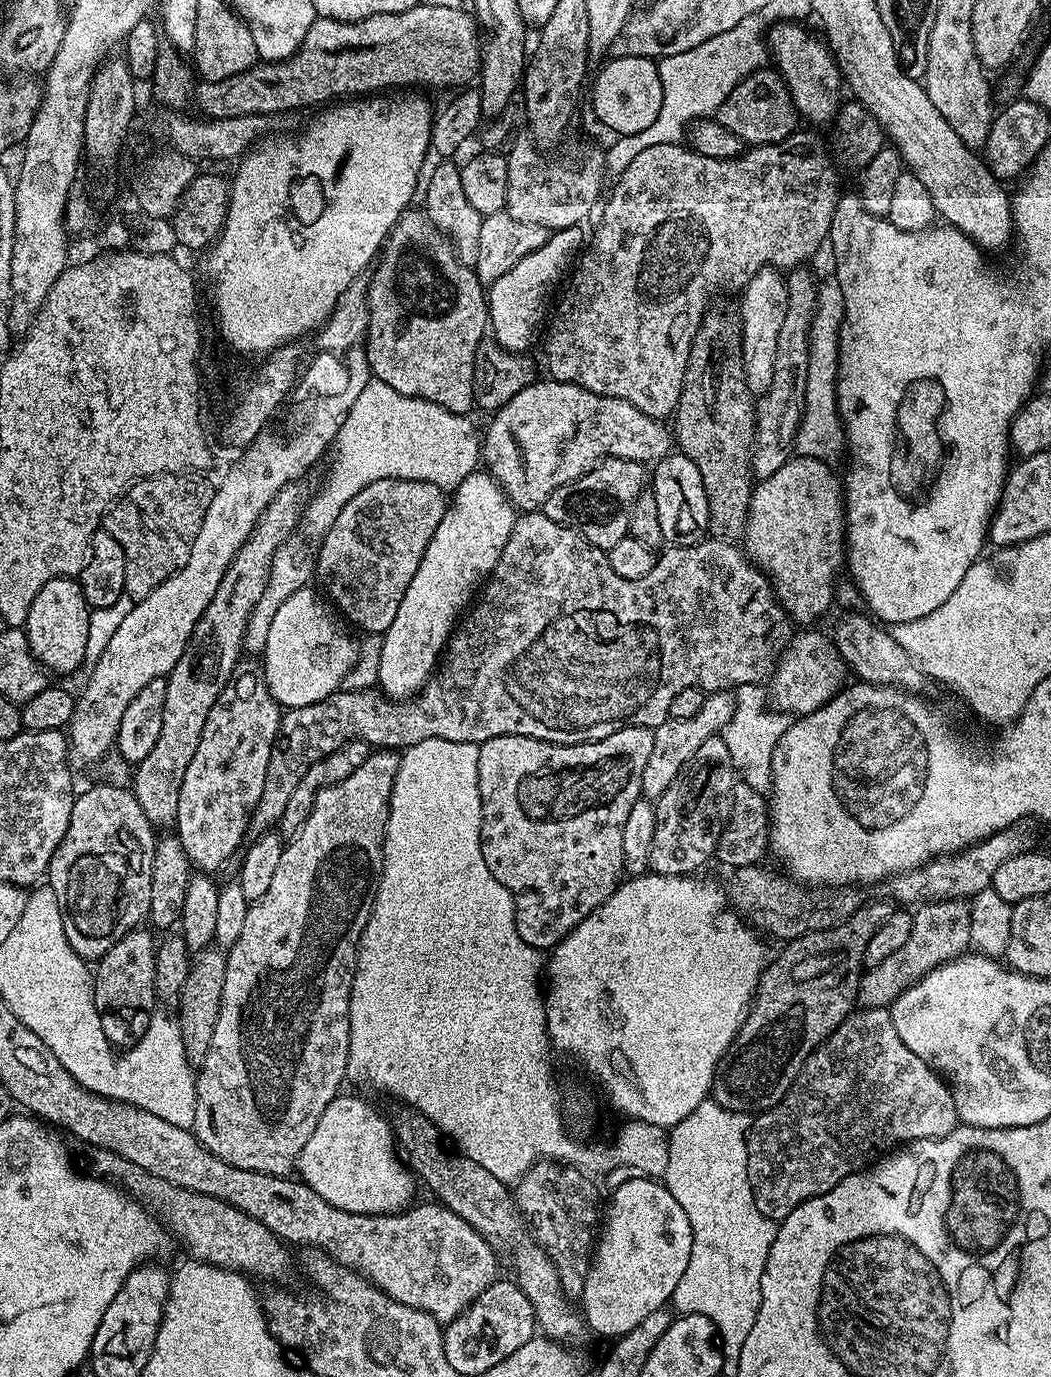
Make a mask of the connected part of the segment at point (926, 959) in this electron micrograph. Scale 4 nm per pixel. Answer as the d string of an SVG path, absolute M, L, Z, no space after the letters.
M939 900L933 904L919 905L912 912L910 938L890 958L871 965L861 975L857 1001L866 1008L888 1008L910 986L917 984L922 977L930 974L947 960L956 960L970 948L970 910L966 900Z

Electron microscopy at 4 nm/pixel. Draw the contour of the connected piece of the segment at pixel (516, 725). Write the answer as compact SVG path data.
M537 510L534 512L525 512L517 515L516 525L514 530L510 534L510 538L506 542L506 546L502 546L502 554L498 558L498 562L494 566L492 575L484 581L482 587L479 589L478 595L475 597L474 603L463 613L462 619L457 623L453 633L448 638L448 643L438 661L438 667L435 673L428 677L428 681L424 683L424 687L416 693L414 699L411 702L393 702L389 697L385 696L383 692L372 688L360 688L357 692L344 692L345 690L338 690L334 694L330 694L326 698L322 698L318 702L314 702L310 706L298 706L297 708L289 708L281 715L280 729L276 732L276 741L272 744L272 753L270 754L270 762L266 766L266 782L262 785L262 798L258 798L258 802L254 806L252 816L248 819L248 831L252 834L259 834L261 832L267 832L275 829L279 825L282 818L282 810L286 810L286 802L290 799L290 794L294 794L294 786L298 786L298 782L302 782L302 778L306 774L306 770L314 762L318 762L322 758L326 758L330 754L334 754L334 750L338 750L344 744L350 743L352 740L364 740L369 746L376 750L403 750L414 746L418 742L426 742L430 738L443 738L450 742L470 742L471 744L482 745L485 744L490 738L498 738L499 736L529 736L535 740L545 740L551 744L588 744L592 740L601 740L606 738L610 734L614 734L618 730L623 728L650 728L655 729L658 726L662 726L662 722L666 722L670 719L670 702L674 702L674 694L682 694L682 690L687 688L699 688L701 692L705 694L711 694L724 689L732 690L737 685L744 683L759 684L765 681L768 677L773 675L776 669L777 661L780 659L782 653L789 647L790 641L794 635L793 621L790 619L787 612L785 612L783 606L776 598L776 590L772 586L771 580L748 559L747 555L735 543L718 540L715 538L705 538L698 544L691 544L690 546L668 546L663 549L656 557L656 564L650 570L650 574L646 574L646 578L638 578L637 580L630 580L628 578L622 578L618 574L614 574L614 570L610 566L608 561L608 554L605 549L594 546L590 541L580 535L574 528L568 527L566 524L559 524L554 522L551 518L544 513L543 510Z

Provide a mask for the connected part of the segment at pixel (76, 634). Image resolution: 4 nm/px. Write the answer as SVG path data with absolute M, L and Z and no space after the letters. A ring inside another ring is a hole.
M54 578L38 590L28 611L26 631L33 658L49 673L72 672L79 664L85 663L86 634L90 634L89 611L79 579Z

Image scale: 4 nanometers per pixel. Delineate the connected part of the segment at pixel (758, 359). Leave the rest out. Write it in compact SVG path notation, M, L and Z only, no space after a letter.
M761 268L758 274L754 274L754 278L750 278L740 298L738 311L740 313L740 345L744 355L744 379L747 380L749 389L763 394L772 381L778 334L782 330L782 322L786 322L788 285L785 277L777 269Z

